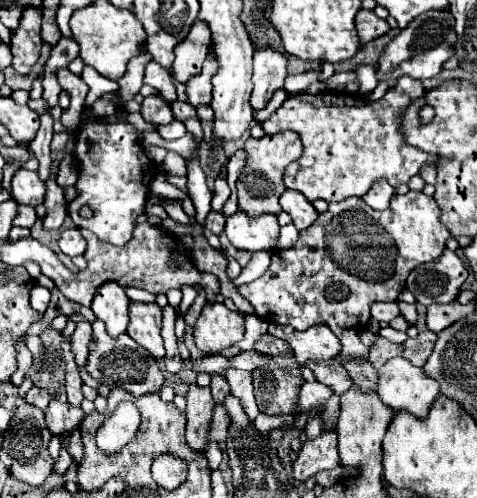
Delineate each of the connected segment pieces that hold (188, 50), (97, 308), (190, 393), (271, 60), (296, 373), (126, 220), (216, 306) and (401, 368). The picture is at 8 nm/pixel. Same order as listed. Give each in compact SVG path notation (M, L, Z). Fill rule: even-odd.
M195 22L187 34L187 38L183 38L183 42L179 42L179 46L175 46L175 62L173 62L173 74L175 80L185 84L191 76L199 74L201 64L207 56L207 44L211 42L211 30L207 30L207 22Z
M105 282L103 286L99 286L91 302L93 314L105 322L107 332L113 338L117 338L121 332L127 330L129 322L127 308L129 308L129 298L117 282Z
M189 384L187 390L187 442L193 450L205 450L207 446L207 428L213 416L215 400L209 386Z
M263 46L255 50L253 56L253 94L251 94L251 106L263 108L275 90L283 88L283 82L287 78L287 64L289 56L285 52L275 50L273 46Z
M263 334L255 342L253 350L271 360L271 362L267 362L265 368L257 368L257 370L251 372L253 386L255 386L255 398L257 398L257 404L259 404L261 412L265 412L269 416L275 416L275 414L295 414L299 392L301 392L301 386L305 384L305 380L301 376L301 370L299 370L295 358L293 358L293 352L291 352L289 344L279 340L279 338L273 338L271 334Z
M117 110L117 122L109 124L105 120L91 120L91 134L77 132L75 134L75 162L79 166L77 178L77 196L69 204L69 216L77 224L77 228L91 230L99 240L123 246L131 240L135 218L143 214L147 198L149 198L149 182L155 176L157 168L145 156L143 146L139 144L139 132L127 120L125 110ZM81 206L91 206L95 216L91 220L83 220L79 216Z
M207 302L195 322L195 344L205 354L217 354L239 342L245 334L245 320L241 314L229 310L225 304Z
M391 358L379 368L379 398L395 412L407 410L417 418L425 418L431 402L439 394L439 384L425 376L421 368L411 366L403 358Z

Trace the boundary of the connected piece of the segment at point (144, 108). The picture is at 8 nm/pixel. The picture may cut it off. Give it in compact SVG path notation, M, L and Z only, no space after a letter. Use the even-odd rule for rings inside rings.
M153 94L153 96L147 96L143 100L143 104L141 104L141 116L147 122L153 122L153 124L167 124L167 122L173 120L169 102L161 94Z

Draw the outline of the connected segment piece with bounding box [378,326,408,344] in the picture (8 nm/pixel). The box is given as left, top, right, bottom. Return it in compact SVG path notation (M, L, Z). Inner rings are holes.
M390 326L380 329L378 334L396 344L403 343L408 338L405 332L397 331Z

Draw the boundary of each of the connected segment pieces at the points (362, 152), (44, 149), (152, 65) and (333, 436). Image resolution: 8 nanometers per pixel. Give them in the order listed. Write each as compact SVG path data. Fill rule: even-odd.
M411 76L399 78L397 86L391 88L391 104L385 104L385 98L381 100L365 100L351 96L347 92L321 92L321 94L301 94L295 98L287 98L281 108L277 108L261 126L265 132L281 132L281 130L297 130L297 134L303 140L303 156L289 164L283 182L291 190L299 190L309 202L325 200L325 202L341 202L349 196L363 196L371 184L379 178L389 180L391 186L407 184L411 176L415 176L423 164L435 164L433 154L425 154L423 150L411 148L405 144L401 132L399 132L399 112L401 108L409 106L411 100L421 98L425 94L425 88L419 80Z
M41 116L41 126L37 130L37 136L33 138L33 142L29 144L29 148L37 154L39 160L39 178L43 178L43 182L51 176L51 136L53 136L53 118L51 116Z
M149 60L147 68L145 68L145 82L151 84L153 88L161 90L161 94L165 94L165 98L169 102L173 102L177 98L175 96L175 84L173 84L169 72L163 66L159 66L155 60Z
M323 430L317 438L305 440L297 460L293 462L293 480L303 482L309 476L321 470L333 470L341 466L341 458L337 452L337 430Z

